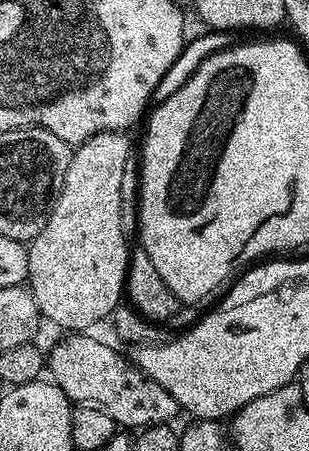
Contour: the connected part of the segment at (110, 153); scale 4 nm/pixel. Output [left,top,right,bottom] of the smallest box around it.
[27,132,131,330]

